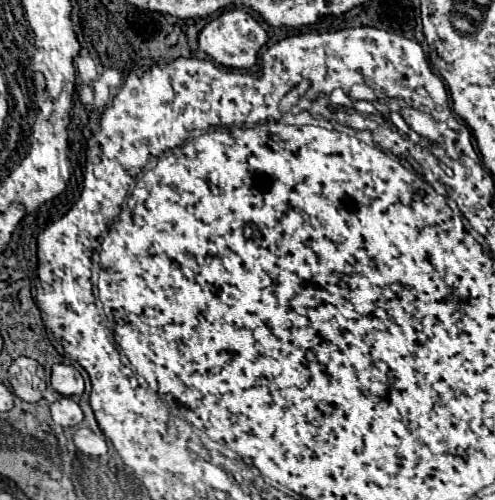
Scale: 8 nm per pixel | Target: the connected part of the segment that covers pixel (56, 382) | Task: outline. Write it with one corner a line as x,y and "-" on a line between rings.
54,365
52,367
52,389
58,391
60,395
72,397
72,395
82,395
84,393
84,379
78,369
72,365

